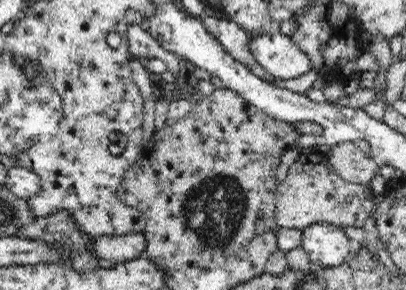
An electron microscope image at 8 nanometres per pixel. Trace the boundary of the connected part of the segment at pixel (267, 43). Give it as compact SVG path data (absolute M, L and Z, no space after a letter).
M275 30L254 37L250 49L258 63L278 80L297 78L313 69L310 55L290 36Z

